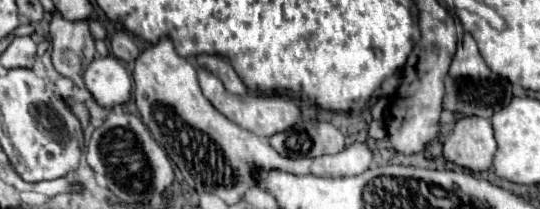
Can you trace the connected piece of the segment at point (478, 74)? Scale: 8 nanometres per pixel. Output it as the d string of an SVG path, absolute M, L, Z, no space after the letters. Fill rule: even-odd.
M465 33L463 39L457 45L457 53L453 57L449 75L447 75L445 87L449 87L445 91L445 101L443 101L443 109L453 111L457 115L477 115L477 117L485 117L491 119L493 113L497 113L499 109L507 107L513 99L513 91L509 89L509 81L495 75L483 61L483 57L477 51L477 43L475 39ZM449 81L449 83L447 83Z

